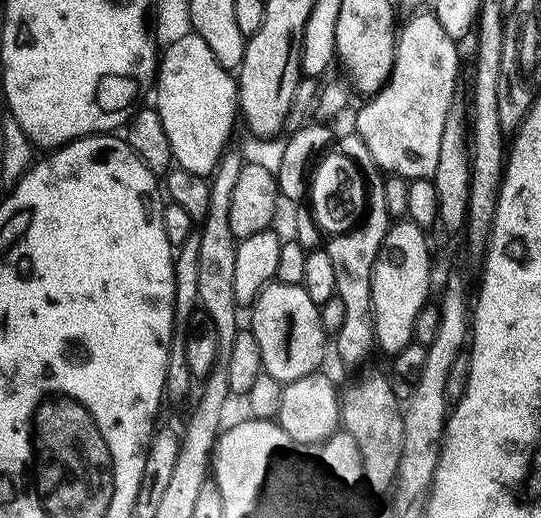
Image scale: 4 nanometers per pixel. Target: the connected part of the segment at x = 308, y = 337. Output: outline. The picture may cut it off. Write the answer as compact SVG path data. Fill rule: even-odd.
M272 283L267 286L260 297L250 306L251 332L261 347L263 371L282 386L297 379L320 372L324 368L323 360L327 357L327 333L323 330L323 317L320 306L309 299L302 285L280 285Z

